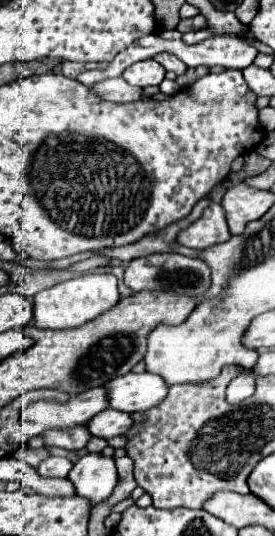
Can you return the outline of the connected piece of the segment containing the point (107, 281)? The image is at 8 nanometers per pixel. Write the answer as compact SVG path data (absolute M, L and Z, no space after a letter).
M86 273L70 281L58 283L32 297L34 303L34 325L40 329L70 329L80 327L98 315L106 313L118 303L118 285L112 273Z

